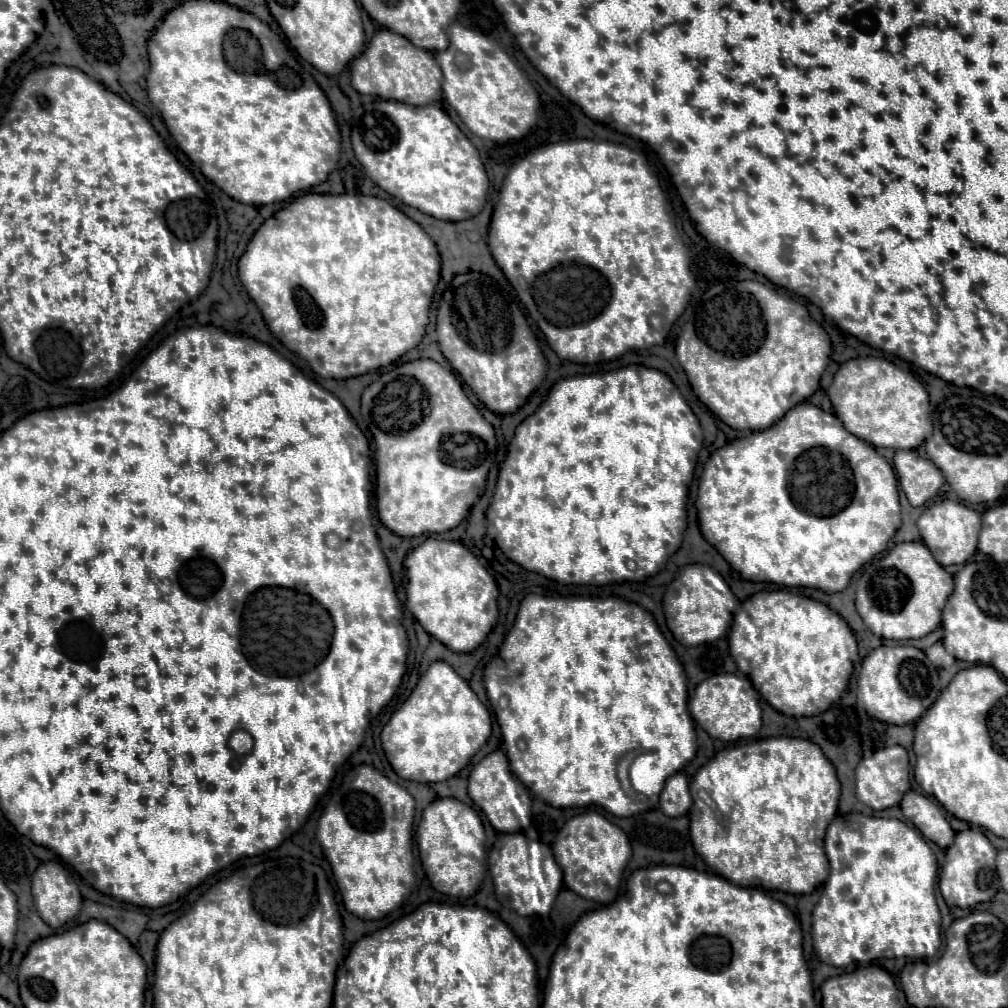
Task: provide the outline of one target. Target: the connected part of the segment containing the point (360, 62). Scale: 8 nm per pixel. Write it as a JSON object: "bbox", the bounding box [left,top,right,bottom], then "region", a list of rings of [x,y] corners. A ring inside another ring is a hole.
{"bbox":[351,28,443,106],"region":[[[387,28],[378,30],[365,52],[351,62],[351,86],[359,94],[371,94],[385,100],[399,100],[411,106],[423,106],[441,100],[441,80],[443,72],[433,52],[415,48],[407,38]]]}

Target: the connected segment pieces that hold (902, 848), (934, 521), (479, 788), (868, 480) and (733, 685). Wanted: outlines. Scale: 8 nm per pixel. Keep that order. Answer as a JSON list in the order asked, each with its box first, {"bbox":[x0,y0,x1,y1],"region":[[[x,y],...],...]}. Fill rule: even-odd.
[{"bbox":[813,814,941,966],"region":[[[839,814],[827,828],[825,854],[831,864],[829,878],[813,910],[813,948],[831,966],[871,962],[877,958],[933,958],[941,946],[941,914],[935,902],[937,860],[923,836],[895,818]]]},{"bbox":[917,500,981,566],"region":[[[941,500],[931,504],[921,518],[917,520],[919,532],[927,548],[931,548],[931,554],[939,564],[949,566],[949,564],[965,564],[977,550],[977,536],[981,528],[981,514],[959,504],[953,500]]]},{"bbox":[467,750,531,832],"region":[[[495,750],[475,764],[467,782],[469,798],[483,810],[497,832],[523,832],[531,825],[531,794],[509,770],[509,760],[503,750]]]},{"bbox":[697,402,901,592],"region":[[[801,402],[793,406],[777,424],[773,424],[767,430],[751,432],[745,438],[733,440],[727,446],[715,450],[711,458],[707,460],[703,468],[703,476],[699,478],[699,492],[697,492],[697,512],[699,512],[699,528],[701,534],[709,544],[713,544],[719,554],[741,572],[743,578],[753,582],[773,582],[781,586],[805,586],[805,588],[819,588],[823,592],[841,592],[847,588],[849,578],[873,556],[883,552],[887,548],[887,542],[895,536],[897,528],[901,526],[899,516],[899,490],[897,490],[897,476],[895,470],[889,466],[889,462],[875,452],[875,448],[861,438],[847,432],[841,424],[841,420],[835,414],[823,412],[819,406],[813,406],[809,402]]]},{"bbox":[689,674,761,742],"region":[[[715,674],[703,680],[695,688],[695,696],[689,700],[689,712],[693,720],[711,736],[723,742],[733,742],[739,738],[751,738],[761,728],[761,708],[759,694],[745,676],[737,674]]]}]

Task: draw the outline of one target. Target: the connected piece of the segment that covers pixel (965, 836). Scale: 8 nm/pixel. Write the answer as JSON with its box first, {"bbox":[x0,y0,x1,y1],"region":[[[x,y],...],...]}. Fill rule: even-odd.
{"bbox":[939,830,999,908],"region":[[[981,830],[957,832],[955,842],[947,848],[947,862],[939,876],[939,890],[949,906],[971,908],[979,902],[991,900],[999,890],[999,878],[995,870],[997,850]]]}

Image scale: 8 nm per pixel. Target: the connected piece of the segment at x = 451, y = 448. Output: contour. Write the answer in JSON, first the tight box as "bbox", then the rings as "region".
{"bbox":[361,360,495,536],"region":[[[435,360],[405,362],[371,382],[361,396],[361,410],[371,410],[369,430],[375,440],[377,512],[381,522],[399,536],[447,532],[461,524],[481,496],[489,472],[487,450],[495,448],[495,430],[467,398],[455,374]]]}

